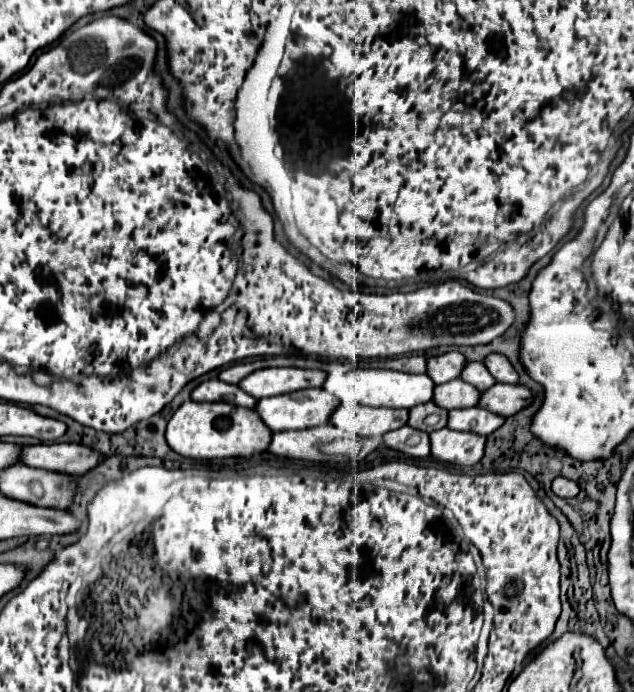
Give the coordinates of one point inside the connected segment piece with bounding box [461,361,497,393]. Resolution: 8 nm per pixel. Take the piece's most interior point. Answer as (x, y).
(475, 373)

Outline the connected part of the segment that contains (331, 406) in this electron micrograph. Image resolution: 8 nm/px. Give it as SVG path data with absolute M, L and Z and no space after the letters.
M301 389L291 395L275 395L257 403L257 413L271 431L309 429L329 423L341 401L325 389Z

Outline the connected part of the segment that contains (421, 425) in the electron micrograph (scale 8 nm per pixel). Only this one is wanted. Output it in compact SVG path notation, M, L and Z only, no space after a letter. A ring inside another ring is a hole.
M433 401L423 403L423 405L417 405L417 407L413 407L413 409L409 411L409 425L411 425L411 427L417 427L417 429L421 429L421 431L431 433L431 431L441 429L441 427L447 425L447 411L441 409L439 405L435 405ZM433 413L439 413L441 421L439 421L437 425L427 425L425 419L427 419L429 415L433 415Z

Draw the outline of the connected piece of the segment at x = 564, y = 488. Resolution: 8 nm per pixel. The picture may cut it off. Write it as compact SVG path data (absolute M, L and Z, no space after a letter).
M557 477L553 481L553 493L563 497L563 499L571 499L571 497L575 497L579 493L579 485L575 481L567 479L567 477Z

